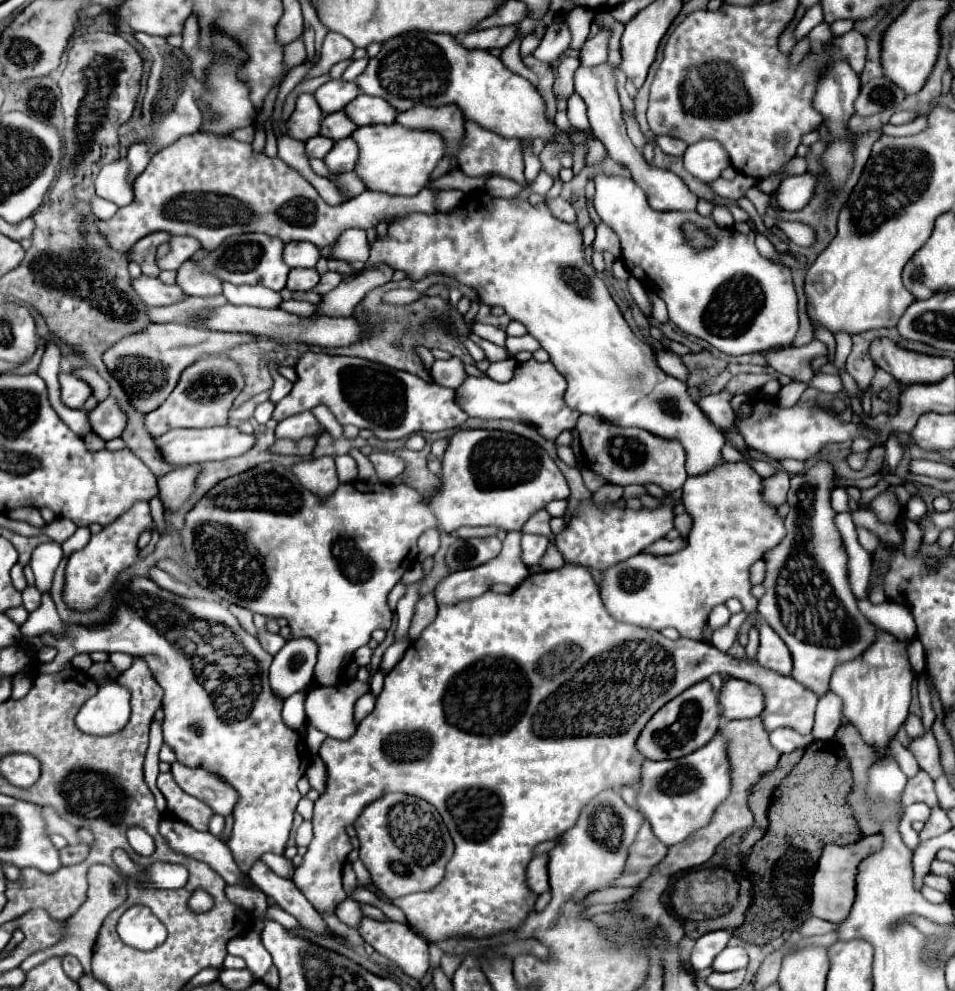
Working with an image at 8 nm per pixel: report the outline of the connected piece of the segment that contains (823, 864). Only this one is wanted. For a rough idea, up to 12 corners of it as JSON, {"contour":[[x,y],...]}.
{"contour":[[883,835],[827,845],[813,875],[811,913],[841,923],[855,901],[857,867]]}

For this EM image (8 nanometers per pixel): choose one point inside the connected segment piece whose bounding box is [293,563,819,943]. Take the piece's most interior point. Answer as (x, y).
(575, 696)

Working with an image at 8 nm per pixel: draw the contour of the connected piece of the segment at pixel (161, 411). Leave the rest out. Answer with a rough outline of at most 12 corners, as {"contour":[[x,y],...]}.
{"contour":[[227,357],[189,365],[145,415],[159,437],[175,427],[227,425],[245,381]]}

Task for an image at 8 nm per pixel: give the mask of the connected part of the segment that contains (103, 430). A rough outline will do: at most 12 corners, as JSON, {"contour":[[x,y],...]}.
{"contour":[[113,397],[87,411],[91,431],[103,441],[121,437],[125,415]]}

